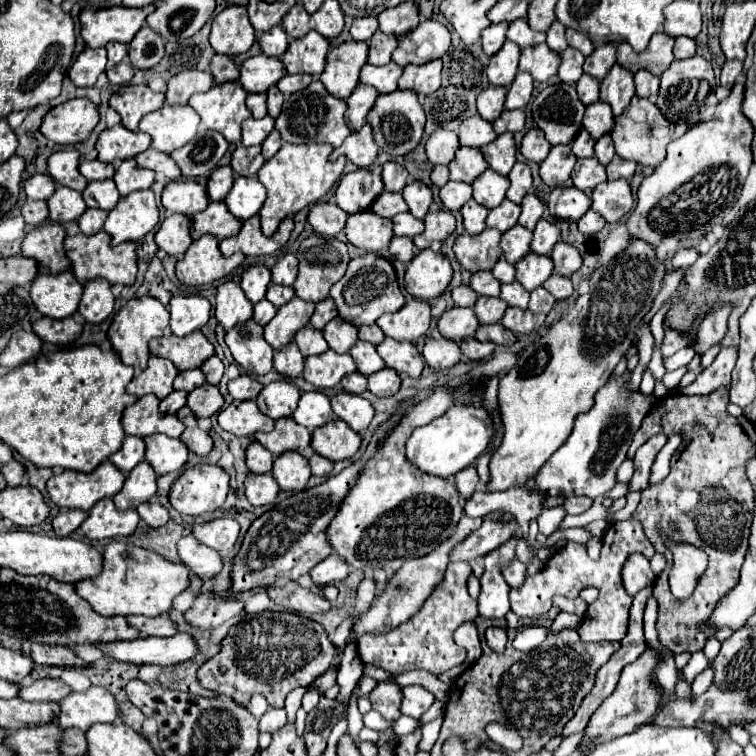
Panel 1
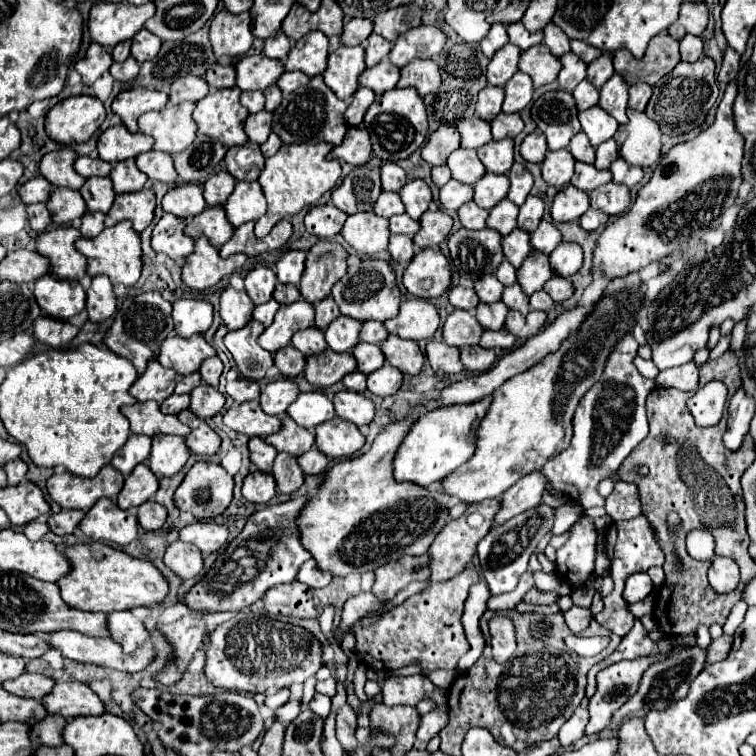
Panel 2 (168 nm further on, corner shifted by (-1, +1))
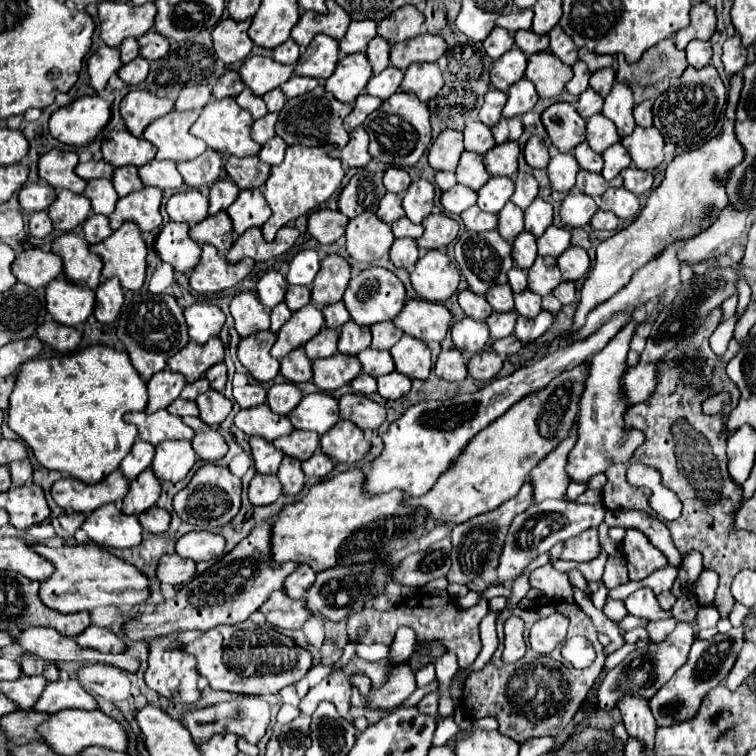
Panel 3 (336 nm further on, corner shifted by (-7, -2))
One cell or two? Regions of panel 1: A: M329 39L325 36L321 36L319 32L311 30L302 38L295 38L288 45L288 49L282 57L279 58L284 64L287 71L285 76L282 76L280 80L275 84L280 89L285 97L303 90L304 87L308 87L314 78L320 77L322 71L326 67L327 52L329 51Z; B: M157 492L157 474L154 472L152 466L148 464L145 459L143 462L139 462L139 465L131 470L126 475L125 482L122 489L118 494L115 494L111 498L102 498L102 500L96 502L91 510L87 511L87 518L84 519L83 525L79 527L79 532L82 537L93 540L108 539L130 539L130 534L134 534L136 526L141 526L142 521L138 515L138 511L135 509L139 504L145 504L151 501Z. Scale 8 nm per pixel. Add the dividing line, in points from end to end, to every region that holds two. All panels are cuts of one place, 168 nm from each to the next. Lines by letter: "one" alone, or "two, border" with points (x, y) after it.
A: two, border (287, 73), (308, 73), (313, 78)
B: two, border (113, 497), (112, 501), (118, 509), (134, 508)

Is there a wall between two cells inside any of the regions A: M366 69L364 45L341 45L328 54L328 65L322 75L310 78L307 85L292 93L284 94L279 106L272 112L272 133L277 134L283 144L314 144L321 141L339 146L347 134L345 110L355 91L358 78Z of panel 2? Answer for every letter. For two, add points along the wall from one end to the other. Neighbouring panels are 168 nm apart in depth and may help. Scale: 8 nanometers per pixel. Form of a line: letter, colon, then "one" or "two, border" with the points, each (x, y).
A: two, border (322, 75), (324, 83), (337, 96), (348, 101)

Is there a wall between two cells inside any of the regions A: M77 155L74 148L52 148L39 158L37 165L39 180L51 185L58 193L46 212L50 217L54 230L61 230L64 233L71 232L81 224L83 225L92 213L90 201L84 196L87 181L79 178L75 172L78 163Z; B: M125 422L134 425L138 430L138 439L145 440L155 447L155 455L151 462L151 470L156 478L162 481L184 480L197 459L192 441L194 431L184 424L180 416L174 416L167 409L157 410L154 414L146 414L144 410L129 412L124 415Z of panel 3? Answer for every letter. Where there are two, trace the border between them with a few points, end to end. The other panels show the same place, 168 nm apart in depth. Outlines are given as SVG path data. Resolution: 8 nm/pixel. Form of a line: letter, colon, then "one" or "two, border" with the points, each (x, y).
A: two, border (57, 192), (65, 188), (83, 194)
B: two, border (191, 441), (189, 439), (167, 439), (154, 446)

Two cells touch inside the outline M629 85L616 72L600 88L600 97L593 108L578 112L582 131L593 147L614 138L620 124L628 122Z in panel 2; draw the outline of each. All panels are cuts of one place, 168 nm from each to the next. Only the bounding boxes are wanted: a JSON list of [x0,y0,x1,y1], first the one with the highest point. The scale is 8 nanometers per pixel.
[[598,72,629,124],[578,104,620,148]]

